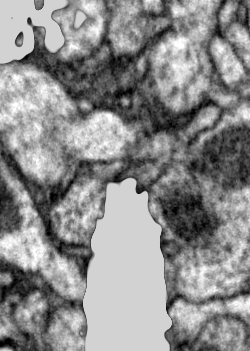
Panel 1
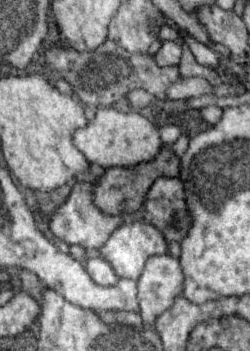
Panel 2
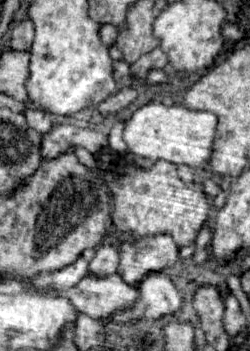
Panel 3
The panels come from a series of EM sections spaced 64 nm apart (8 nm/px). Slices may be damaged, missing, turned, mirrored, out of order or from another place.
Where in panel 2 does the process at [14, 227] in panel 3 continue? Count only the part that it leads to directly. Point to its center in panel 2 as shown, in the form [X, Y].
[165, 206]

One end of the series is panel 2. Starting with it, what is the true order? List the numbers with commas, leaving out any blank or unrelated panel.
2, 1, 3

